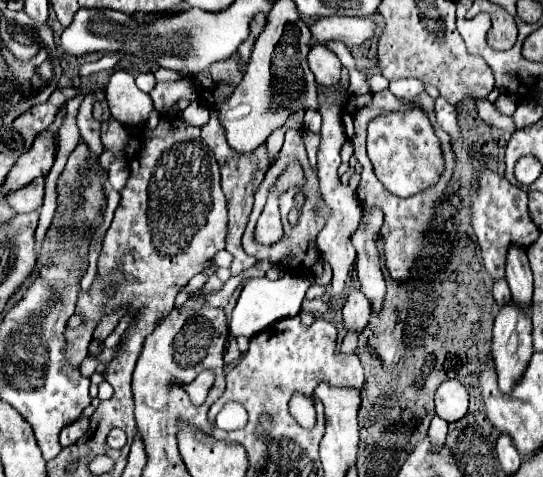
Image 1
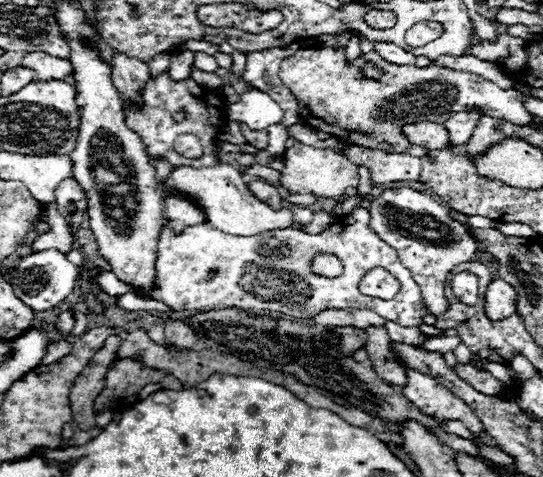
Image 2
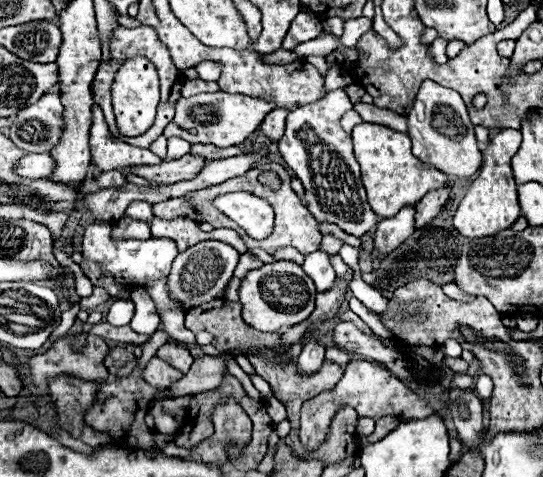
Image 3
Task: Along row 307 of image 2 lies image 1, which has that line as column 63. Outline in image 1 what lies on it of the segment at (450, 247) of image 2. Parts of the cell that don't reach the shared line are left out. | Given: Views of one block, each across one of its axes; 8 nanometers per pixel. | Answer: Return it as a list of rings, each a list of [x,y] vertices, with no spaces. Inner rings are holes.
[[[78,418],[76,422],[68,424],[62,428],[60,432],[60,444],[62,446],[68,446],[68,444],[74,444],[76,440],[80,440],[84,436],[84,432],[88,432],[88,418]]]

